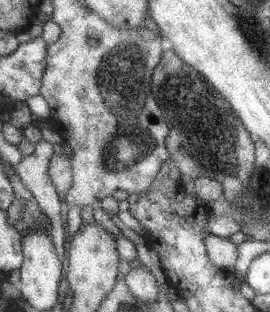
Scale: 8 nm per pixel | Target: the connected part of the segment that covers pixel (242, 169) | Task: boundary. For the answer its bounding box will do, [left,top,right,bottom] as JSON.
[150,49,254,201]

